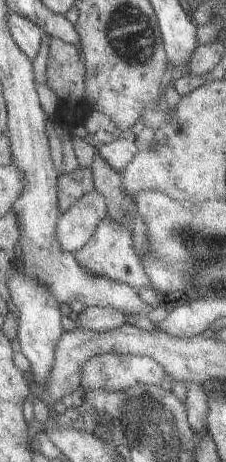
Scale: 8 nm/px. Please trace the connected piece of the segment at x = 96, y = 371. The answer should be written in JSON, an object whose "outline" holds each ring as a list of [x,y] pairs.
{"outline":[[[133,354],[93,356],[81,367],[80,386],[85,391],[126,391],[142,384],[160,385],[166,373],[153,358]]]}

